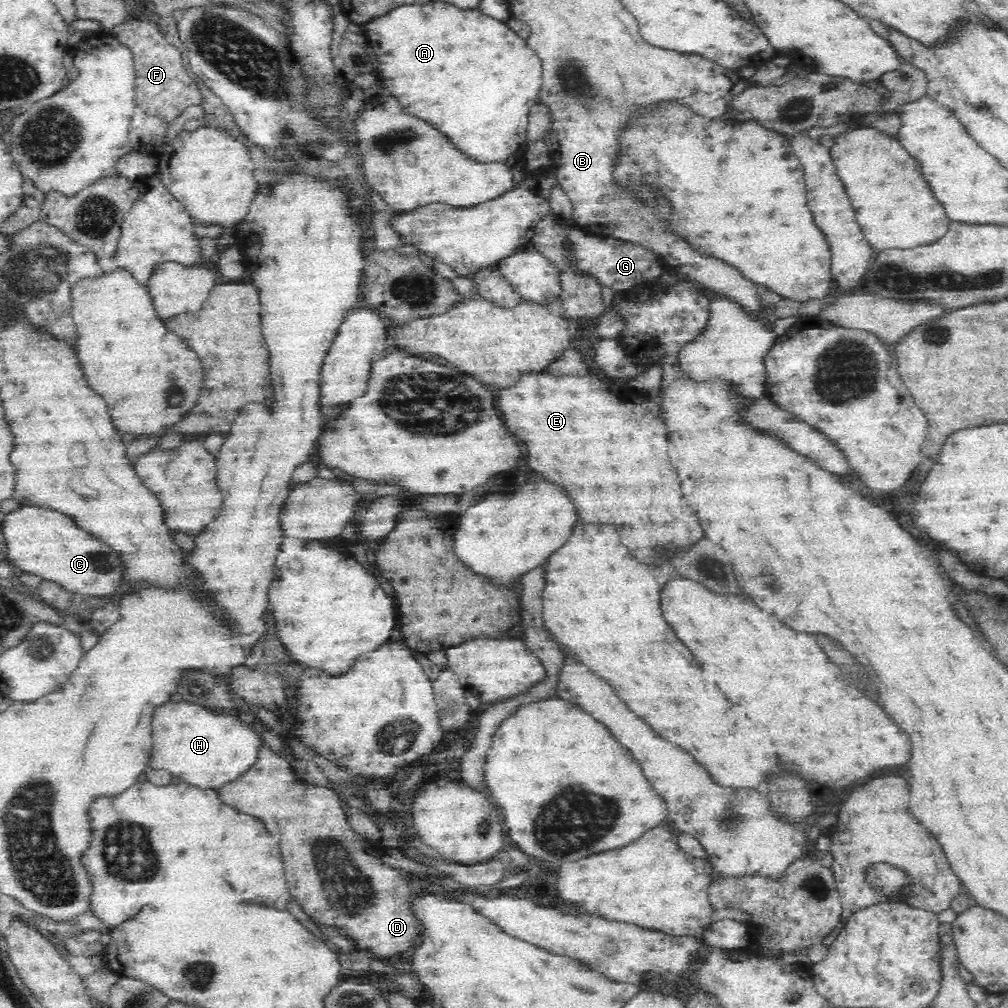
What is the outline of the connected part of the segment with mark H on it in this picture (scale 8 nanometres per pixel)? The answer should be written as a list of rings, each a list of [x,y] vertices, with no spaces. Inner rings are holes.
[[[166,702],[158,706],[152,722],[154,746],[150,757],[152,769],[163,769],[183,783],[200,790],[218,790],[242,772],[259,756],[262,737],[244,723],[238,714],[202,708],[190,702]]]

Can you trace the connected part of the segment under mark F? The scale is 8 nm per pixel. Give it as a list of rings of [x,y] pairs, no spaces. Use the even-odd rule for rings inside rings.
[[[127,19],[113,28],[112,35],[133,54],[135,106],[146,116],[153,116],[168,126],[190,106],[202,105],[204,98],[196,82],[188,75],[182,61],[182,48],[171,43],[156,22]]]

